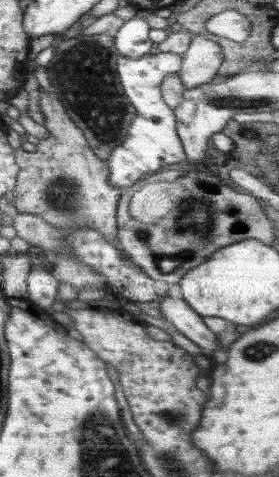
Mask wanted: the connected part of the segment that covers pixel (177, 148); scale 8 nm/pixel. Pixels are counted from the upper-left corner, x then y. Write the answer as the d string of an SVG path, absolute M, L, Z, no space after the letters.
M175 53L146 54L133 60L123 55L118 58L117 72L124 95L136 110L136 118L128 125L125 142L110 152L106 164L110 169L108 183L120 188L128 188L149 172L157 173L160 168L180 163L186 159L180 137L177 133L176 119L172 108L161 96L160 84L170 73L176 73L181 67L181 56Z

